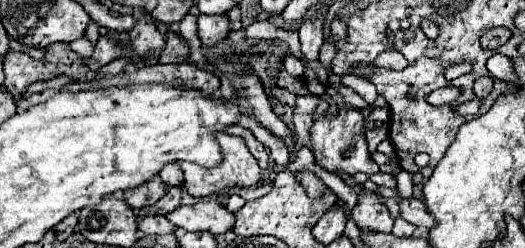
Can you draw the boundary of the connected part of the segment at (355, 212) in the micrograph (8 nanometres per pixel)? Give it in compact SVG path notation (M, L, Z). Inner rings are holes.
M360 184L350 186L350 190L356 192L356 196L358 196L358 202L350 212L350 218L358 224L358 228L390 232L394 220L392 220L388 208L380 202L380 196Z

